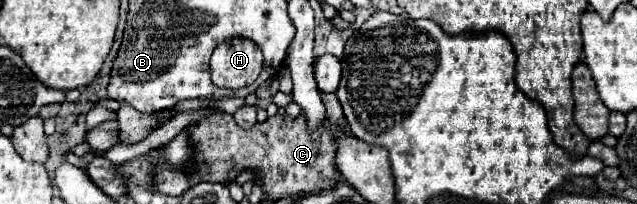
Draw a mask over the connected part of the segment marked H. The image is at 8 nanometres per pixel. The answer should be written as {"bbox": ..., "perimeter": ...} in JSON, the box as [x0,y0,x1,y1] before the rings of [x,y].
{"bbox":[211,38,263,86],"perimeter":[[[233,38],[213,50],[211,78],[217,86],[249,86],[259,78],[261,70],[263,52],[253,44],[253,40]]]}

